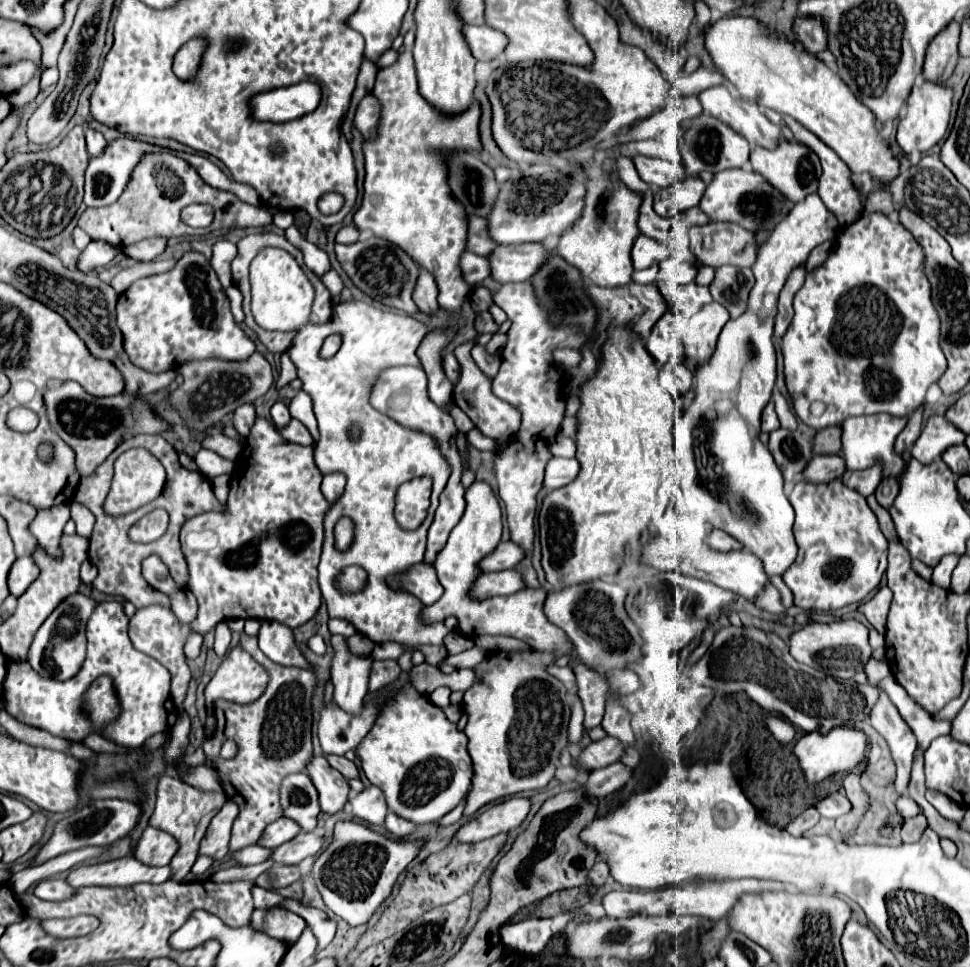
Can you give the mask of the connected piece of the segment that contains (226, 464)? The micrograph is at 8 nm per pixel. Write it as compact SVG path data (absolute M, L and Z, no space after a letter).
M206 448L200 449L194 460L200 472L203 472L210 479L219 475L230 475L234 471L234 461L224 459Z

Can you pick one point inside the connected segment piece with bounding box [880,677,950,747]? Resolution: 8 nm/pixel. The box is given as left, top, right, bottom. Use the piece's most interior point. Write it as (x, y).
(926, 728)

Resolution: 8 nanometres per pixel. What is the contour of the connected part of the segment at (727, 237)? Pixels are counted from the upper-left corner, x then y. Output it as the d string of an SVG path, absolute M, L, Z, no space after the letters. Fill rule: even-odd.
M708 223L692 227L690 243L694 255L714 269L722 265L752 267L758 251L754 233L736 223Z

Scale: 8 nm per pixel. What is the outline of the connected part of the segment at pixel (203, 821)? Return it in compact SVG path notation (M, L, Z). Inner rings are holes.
M180 725L172 727L172 739L166 745L166 761L170 765L168 765L166 773L158 781L156 809L154 809L154 813L152 813L150 821L148 821L156 829L170 831L170 835L174 835L176 841L180 843L180 851L176 853L176 857L170 863L170 867L174 869L170 881L176 881L176 883L182 883L184 881L184 875L190 873L192 863L198 857L198 845L200 845L200 841L202 841L202 837L206 833L206 827L208 827L210 819L216 815L216 811L220 811L222 803L226 801L226 797L222 797L222 795L204 795L204 791L196 791L196 789L184 785L184 783L180 783L178 769L172 765L172 761L176 761L180 757L180 753L184 751L186 743L188 741L184 741L184 727L180 727Z

